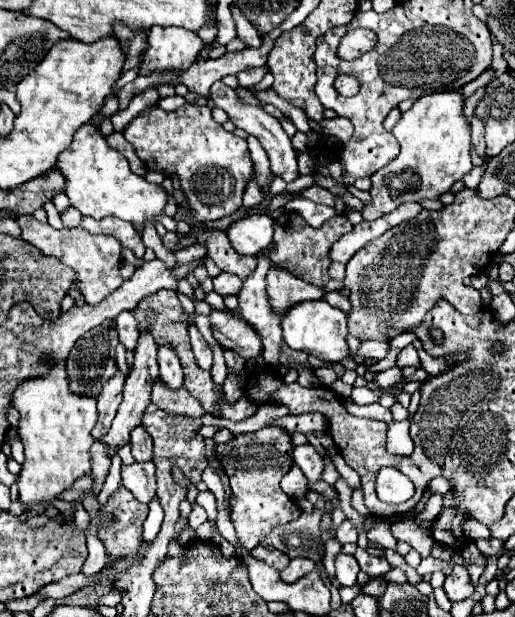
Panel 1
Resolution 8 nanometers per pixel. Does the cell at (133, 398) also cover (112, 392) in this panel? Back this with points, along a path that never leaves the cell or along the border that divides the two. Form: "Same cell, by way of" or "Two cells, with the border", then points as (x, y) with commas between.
Two cells, with the border (102, 441), (102, 438), (108, 433), (112, 420), (116, 417), (116, 412), (122, 403), (123, 387), (127, 375)

